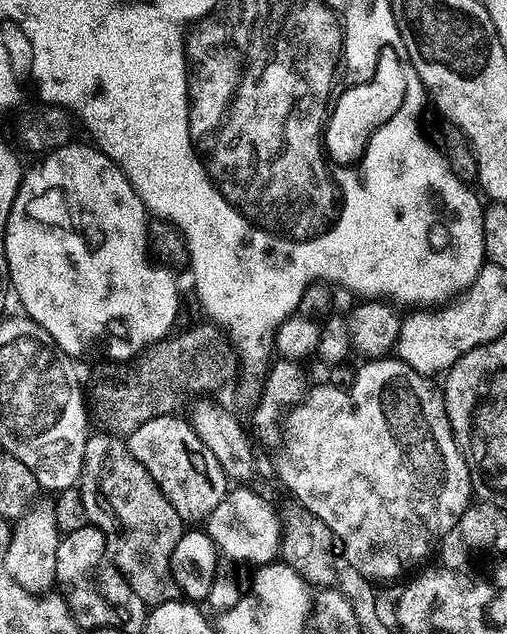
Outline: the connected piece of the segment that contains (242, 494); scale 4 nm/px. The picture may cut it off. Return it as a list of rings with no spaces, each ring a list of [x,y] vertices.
[[[233,487],[207,518],[207,532],[218,550],[233,561],[246,561],[260,567],[278,560],[283,534],[283,517],[265,497],[260,497],[253,487]]]

